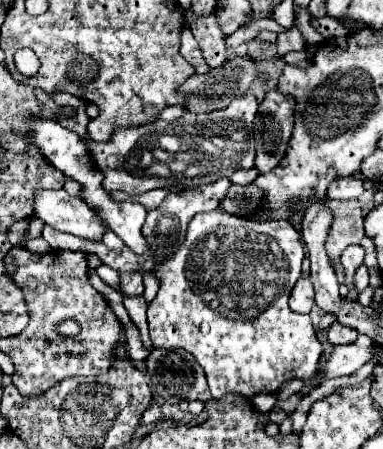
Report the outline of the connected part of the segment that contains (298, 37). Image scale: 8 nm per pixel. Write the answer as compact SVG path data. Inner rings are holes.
M292 24L288 30L284 30L284 32L278 34L276 46L278 46L276 58L284 58L288 52L306 50L304 36L302 36L302 32L296 28L296 24Z

